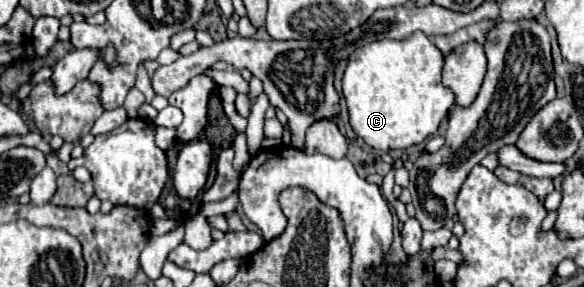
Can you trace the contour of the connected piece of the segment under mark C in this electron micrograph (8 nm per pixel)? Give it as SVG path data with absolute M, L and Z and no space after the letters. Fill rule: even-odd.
M413 32L405 40L377 40L361 46L355 50L343 74L343 96L349 108L349 122L353 132L365 140L375 150L389 150L389 148L409 148L421 144L427 136L435 134L441 120L447 118L449 106L455 102L455 94L443 86L441 82L441 68L443 68L443 54L437 46L423 34Z

